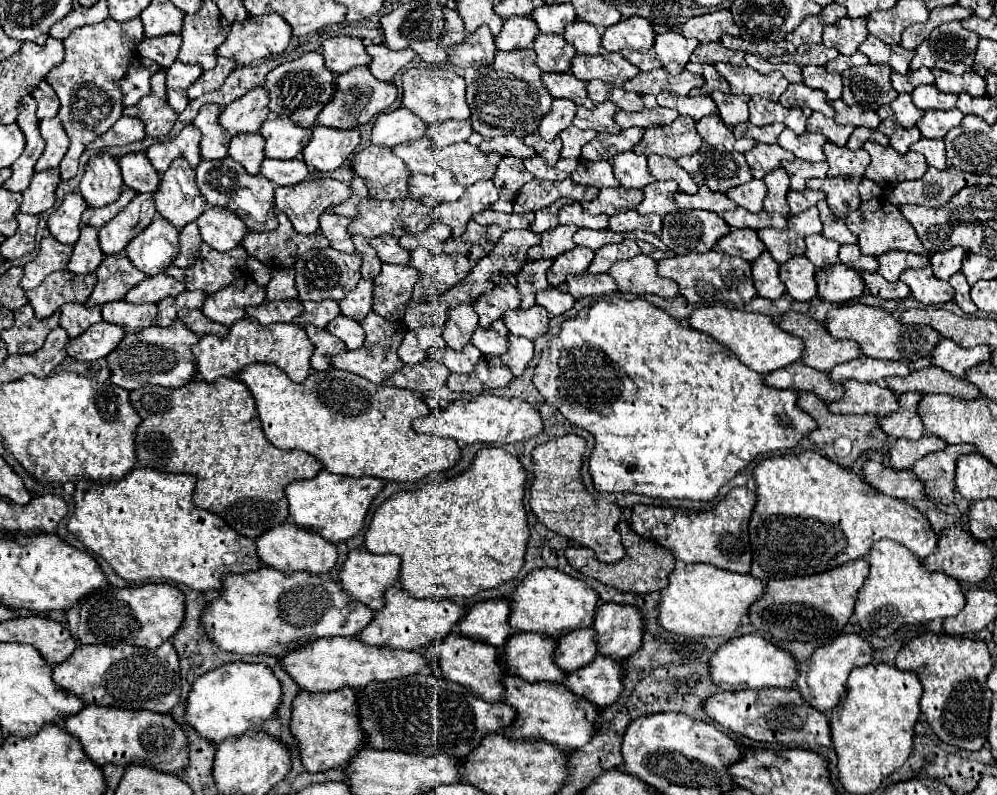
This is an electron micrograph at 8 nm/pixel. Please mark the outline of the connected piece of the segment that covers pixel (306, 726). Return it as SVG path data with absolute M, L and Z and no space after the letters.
M337 689L331 693L299 693L291 705L289 729L297 741L301 763L307 771L325 771L333 767L345 767L347 761L359 751L363 733L357 719L357 703L353 689Z

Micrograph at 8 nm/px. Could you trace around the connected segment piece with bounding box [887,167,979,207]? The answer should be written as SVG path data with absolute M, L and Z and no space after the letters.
M929 167L925 177L917 181L899 183L895 189L887 191L887 199L893 201L893 205L941 207L965 185L975 185L977 179L979 177L955 171L953 167L947 167L943 171Z

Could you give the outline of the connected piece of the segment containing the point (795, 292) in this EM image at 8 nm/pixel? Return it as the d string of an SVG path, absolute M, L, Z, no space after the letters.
M791 257L779 267L779 279L795 301L809 301L817 297L815 265L807 257Z

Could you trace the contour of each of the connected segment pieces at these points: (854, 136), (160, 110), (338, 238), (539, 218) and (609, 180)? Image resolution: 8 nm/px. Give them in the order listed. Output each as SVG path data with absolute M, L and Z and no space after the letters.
M855 127L855 131L853 131L853 133L851 133L851 137L849 137L847 149L855 151L855 149L863 147L863 143L865 143L865 141L873 141L873 143L879 143L879 145L883 145L883 147L887 147L887 145L889 145L889 139L887 139L883 133L879 133L877 129Z
M157 71L151 77L151 93L147 97L141 97L139 103L125 107L123 115L141 119L145 123L145 133L149 137L165 137L171 131L179 115L167 105L163 71Z
M323 213L323 217L319 217L321 221L321 233L329 239L331 247L343 253L355 253L355 245L351 241L351 235L347 233L347 227L351 223L349 217L339 217L335 213Z
M553 203L553 205L549 205L547 209L539 209L539 213L535 213L535 221L533 221L531 229L533 229L535 233L543 233L543 231L547 231L547 229L551 229L551 227L557 227L557 225L559 225L559 223L557 223L557 211L559 211L559 207L561 207L561 205Z
M579 159L579 165L575 169L575 173L571 175L573 181L581 183L581 185L593 185L597 189L603 189L603 187L617 187L617 179L613 175L613 169L611 169L611 163L609 161L599 161L599 163L593 163L593 161L583 161Z

